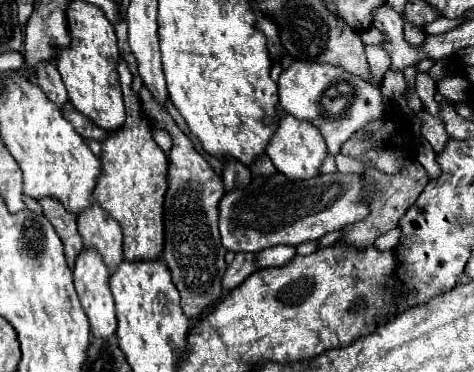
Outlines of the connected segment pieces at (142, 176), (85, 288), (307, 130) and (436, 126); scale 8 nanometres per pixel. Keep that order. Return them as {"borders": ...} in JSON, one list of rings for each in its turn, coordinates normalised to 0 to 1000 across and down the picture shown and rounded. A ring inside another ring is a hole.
{"borders":[[[[257,161],[249,172],[249,199],[253,199],[257,253],[262,253],[262,274],[266,274],[266,333],[249,355],[228,360],[224,382],[215,382],[215,414],[211,414],[215,468],[207,478],[194,532],[207,538],[207,548],[253,602],[257,629],[262,629],[262,694],[270,704],[329,699],[329,694],[338,694],[338,683],[346,672],[346,522],[354,511],[354,430],[321,371],[316,333],[312,333],[312,323],[300,301],[300,285],[295,285],[295,263],[274,237],[278,199],[274,199],[266,167],[257,167]]],[[[177,667],[156,715],[156,769],[190,860],[190,892],[207,914],[236,909],[249,876],[241,844],[241,801],[228,758],[232,726],[219,715],[207,677]]],[[[599,312],[591,323],[578,371],[561,392],[561,419],[574,430],[582,457],[612,484],[650,484],[675,473],[675,446],[688,414],[688,382],[675,355],[662,339],[650,339],[650,328],[624,328],[624,317],[616,312]]],[[[890,296],[882,312],[895,323],[895,333],[890,333],[890,366],[907,382],[916,414],[928,414],[932,398],[937,398],[937,387],[945,382],[945,360],[941,360],[941,349],[937,349],[932,323],[911,317],[911,312],[899,306],[895,296]]]]}

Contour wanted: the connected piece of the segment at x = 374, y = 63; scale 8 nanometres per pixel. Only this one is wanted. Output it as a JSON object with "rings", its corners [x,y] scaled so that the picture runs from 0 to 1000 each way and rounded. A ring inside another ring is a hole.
{"rings":[[[768,124],[768,140],[785,199],[793,199],[793,210],[810,210],[810,194],[819,188],[819,151],[810,134],[802,134],[802,124]]]}

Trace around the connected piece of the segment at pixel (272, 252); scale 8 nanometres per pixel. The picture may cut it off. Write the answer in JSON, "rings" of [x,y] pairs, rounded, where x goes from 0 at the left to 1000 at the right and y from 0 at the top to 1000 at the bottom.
{"rings":[[[574,661],[544,683],[544,715],[549,720],[599,715],[620,694],[620,683],[624,683],[624,661]]]}

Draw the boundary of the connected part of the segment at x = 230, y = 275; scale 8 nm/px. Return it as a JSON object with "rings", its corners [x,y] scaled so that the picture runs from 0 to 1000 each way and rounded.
{"rings":[[[498,683],[494,704],[481,715],[473,737],[473,780],[498,774],[515,747],[523,747],[532,731],[540,731],[540,683]]]}

